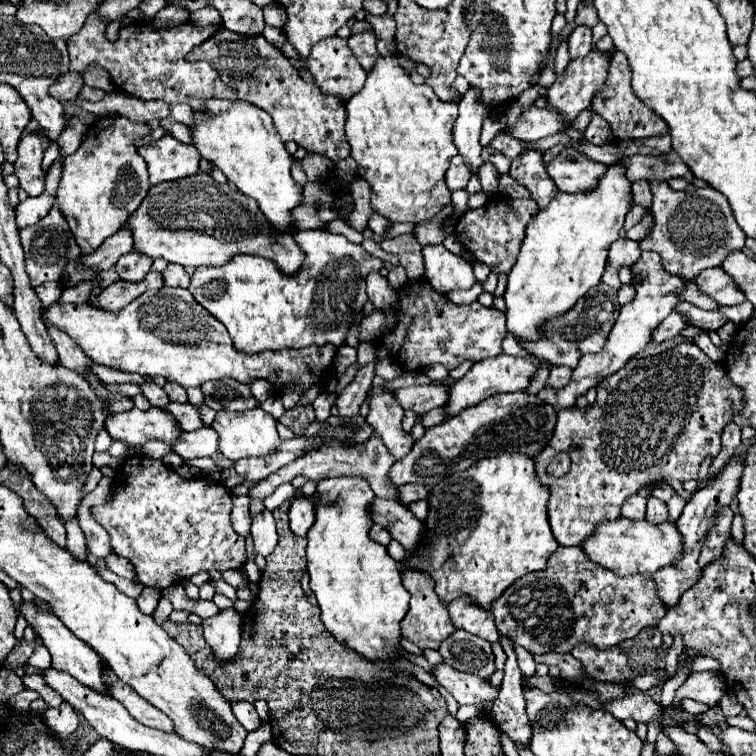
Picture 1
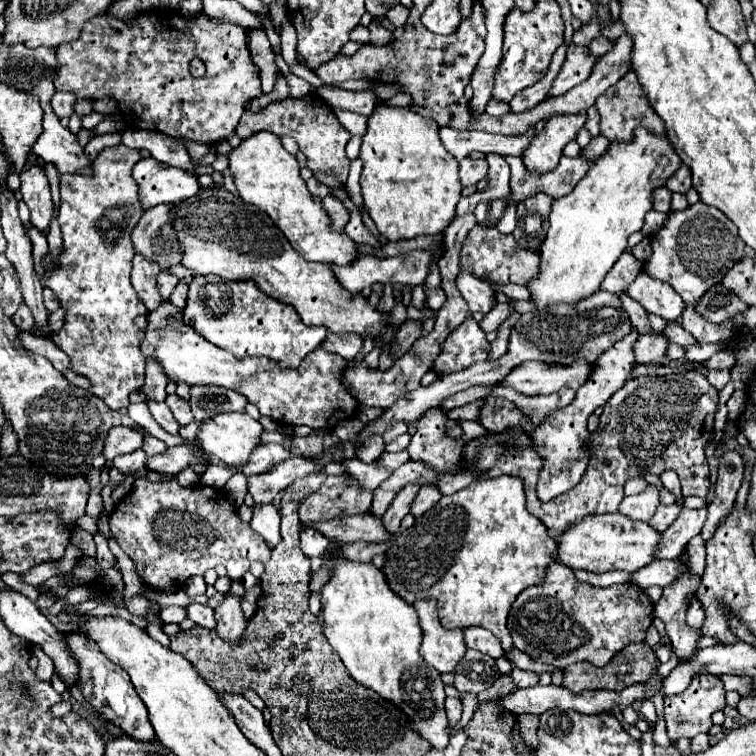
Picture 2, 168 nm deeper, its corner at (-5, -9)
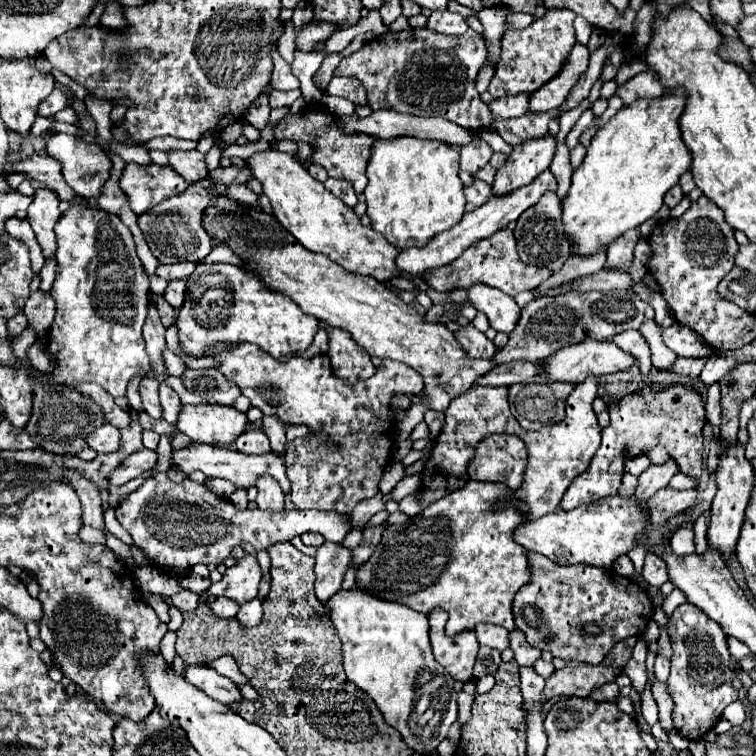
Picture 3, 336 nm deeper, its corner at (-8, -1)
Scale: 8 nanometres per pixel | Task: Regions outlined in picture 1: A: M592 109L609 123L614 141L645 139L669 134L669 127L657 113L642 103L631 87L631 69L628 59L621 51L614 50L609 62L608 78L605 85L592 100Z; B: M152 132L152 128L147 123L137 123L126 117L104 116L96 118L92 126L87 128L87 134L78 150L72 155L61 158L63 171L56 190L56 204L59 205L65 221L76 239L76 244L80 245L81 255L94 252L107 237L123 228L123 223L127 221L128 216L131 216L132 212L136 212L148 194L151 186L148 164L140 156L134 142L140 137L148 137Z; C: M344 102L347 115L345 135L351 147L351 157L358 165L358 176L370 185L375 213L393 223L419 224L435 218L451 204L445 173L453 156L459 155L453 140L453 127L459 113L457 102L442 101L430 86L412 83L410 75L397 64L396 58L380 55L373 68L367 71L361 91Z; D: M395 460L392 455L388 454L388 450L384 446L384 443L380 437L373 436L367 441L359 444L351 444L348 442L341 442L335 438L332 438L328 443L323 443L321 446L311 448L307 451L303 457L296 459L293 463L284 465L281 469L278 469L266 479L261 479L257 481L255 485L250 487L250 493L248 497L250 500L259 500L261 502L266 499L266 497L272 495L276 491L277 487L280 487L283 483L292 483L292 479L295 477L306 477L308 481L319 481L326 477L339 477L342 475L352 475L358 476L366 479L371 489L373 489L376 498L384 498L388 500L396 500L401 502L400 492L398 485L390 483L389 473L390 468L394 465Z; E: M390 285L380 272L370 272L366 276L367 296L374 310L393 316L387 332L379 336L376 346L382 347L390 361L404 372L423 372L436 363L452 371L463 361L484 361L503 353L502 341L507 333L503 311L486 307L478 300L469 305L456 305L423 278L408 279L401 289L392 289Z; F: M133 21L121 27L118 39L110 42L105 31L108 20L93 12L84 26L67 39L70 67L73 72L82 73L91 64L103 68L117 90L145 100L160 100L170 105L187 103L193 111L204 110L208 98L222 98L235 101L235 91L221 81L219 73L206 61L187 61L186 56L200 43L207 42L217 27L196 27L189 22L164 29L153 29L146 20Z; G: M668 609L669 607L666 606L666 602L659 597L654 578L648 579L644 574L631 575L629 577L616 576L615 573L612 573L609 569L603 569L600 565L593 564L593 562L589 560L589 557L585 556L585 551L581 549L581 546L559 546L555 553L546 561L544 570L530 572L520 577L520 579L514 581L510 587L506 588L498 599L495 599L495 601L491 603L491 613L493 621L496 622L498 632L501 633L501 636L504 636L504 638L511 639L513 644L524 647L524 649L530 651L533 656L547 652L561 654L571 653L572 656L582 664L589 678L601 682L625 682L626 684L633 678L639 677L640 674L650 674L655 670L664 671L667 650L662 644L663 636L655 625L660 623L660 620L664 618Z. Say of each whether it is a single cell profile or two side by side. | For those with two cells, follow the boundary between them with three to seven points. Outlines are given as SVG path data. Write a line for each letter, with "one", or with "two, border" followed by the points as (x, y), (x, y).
A: one
B: one
C: one
D: one
E: one
F: one
G: two, border (654, 627), (643, 629), (635, 637), (607, 649), (580, 642), (571, 652)

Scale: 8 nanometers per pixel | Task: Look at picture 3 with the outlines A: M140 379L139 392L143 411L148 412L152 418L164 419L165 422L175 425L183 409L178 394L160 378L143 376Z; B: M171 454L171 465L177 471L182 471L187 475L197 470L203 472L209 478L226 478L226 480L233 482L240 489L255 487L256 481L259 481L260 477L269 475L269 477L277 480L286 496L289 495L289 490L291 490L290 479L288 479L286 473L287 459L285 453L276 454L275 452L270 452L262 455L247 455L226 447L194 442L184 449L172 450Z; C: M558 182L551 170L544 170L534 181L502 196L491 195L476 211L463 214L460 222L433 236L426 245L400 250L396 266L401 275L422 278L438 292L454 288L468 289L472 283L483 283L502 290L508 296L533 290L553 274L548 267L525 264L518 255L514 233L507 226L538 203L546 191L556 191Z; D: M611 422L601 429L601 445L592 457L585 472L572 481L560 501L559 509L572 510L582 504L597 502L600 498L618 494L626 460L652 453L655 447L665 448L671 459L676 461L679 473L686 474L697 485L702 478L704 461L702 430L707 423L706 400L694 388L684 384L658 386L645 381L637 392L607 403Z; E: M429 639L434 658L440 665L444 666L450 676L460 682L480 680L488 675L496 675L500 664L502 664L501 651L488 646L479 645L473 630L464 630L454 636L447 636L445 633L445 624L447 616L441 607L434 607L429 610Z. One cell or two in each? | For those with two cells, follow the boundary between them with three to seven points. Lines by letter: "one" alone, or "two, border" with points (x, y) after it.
A: two, border (161, 381), (158, 385), (158, 392), (162, 418)
B: one
C: two, border (506, 228), (498, 229), (487, 237), (475, 241), (452, 261), (427, 270), (423, 276)
D: one
E: two, border (479, 645), (472, 667), (472, 678)

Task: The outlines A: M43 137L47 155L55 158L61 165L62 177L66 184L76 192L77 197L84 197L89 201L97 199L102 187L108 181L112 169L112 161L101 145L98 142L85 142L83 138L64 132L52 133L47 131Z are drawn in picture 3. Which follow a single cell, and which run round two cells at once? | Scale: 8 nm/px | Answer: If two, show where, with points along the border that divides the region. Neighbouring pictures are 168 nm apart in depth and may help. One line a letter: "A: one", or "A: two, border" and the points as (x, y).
A: one

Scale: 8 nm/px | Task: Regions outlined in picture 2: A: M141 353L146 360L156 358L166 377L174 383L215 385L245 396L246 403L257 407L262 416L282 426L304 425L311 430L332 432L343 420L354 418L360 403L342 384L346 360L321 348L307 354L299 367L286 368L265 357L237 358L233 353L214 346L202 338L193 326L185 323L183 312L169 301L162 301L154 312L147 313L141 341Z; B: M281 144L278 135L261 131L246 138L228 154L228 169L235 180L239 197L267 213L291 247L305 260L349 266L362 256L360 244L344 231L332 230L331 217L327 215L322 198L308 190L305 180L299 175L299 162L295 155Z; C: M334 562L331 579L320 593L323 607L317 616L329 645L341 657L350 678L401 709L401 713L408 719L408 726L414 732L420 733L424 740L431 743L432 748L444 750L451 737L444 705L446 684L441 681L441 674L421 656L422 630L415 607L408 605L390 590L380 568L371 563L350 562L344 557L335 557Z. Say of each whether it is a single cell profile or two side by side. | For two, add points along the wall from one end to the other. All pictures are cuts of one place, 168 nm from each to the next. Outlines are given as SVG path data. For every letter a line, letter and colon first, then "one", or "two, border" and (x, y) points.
A: one
B: one
C: one

